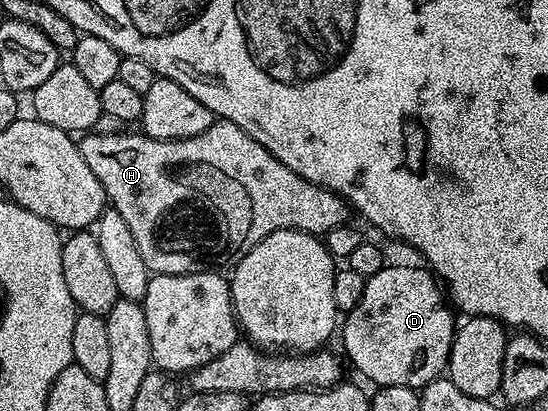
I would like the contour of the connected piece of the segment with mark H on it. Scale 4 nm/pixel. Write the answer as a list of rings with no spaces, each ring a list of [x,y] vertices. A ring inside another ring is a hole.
[[[215,119],[214,124],[208,126],[208,130],[204,130],[204,134],[196,134],[192,138],[183,140],[157,140],[138,130],[135,132],[127,130],[116,134],[91,131],[77,141],[77,146],[84,162],[88,162],[89,168],[92,169],[92,174],[96,174],[96,178],[100,178],[100,186],[104,186],[107,201],[123,216],[124,222],[128,222],[128,227],[132,229],[132,238],[136,238],[136,250],[140,250],[140,258],[144,258],[144,262],[155,276],[222,270],[225,269],[225,264],[230,266],[240,258],[244,258],[244,254],[248,254],[248,250],[252,250],[252,246],[256,246],[256,242],[260,242],[276,230],[300,230],[322,238],[325,237],[328,230],[345,224],[348,220],[346,217],[348,205],[342,197],[337,196],[334,192],[329,192],[326,188],[321,188],[319,184],[308,182],[300,173],[288,170],[288,166],[284,166],[284,162],[280,162],[272,153],[264,150],[264,146],[260,146],[260,142],[256,142],[256,138],[244,134],[244,130],[240,130],[240,126],[227,120]]]

